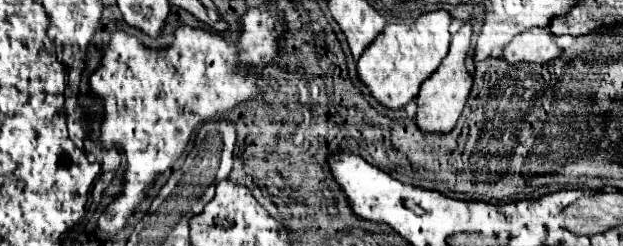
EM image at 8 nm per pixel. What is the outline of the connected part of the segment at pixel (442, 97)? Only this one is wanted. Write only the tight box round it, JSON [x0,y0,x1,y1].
[416,17,474,133]

